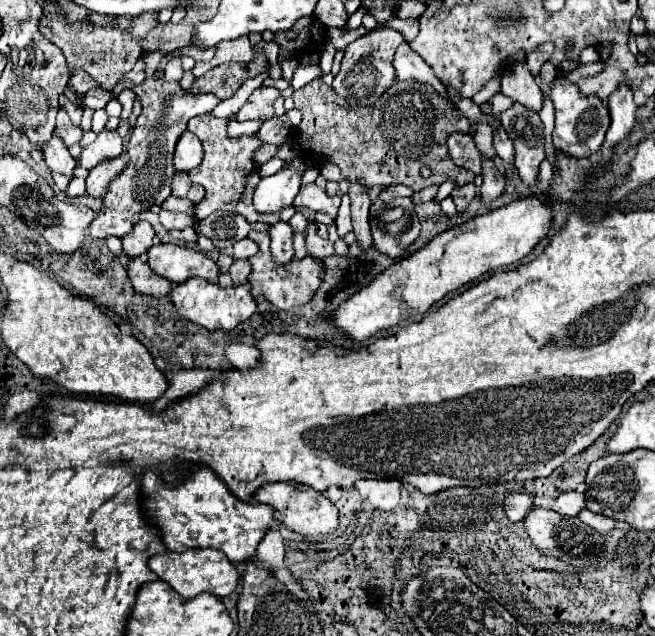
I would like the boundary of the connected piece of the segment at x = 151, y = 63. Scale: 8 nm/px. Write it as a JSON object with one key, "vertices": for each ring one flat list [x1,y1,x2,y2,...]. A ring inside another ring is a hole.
{"vertices":[[143,51,143,61,145,63,145,73,146,75,153,75,155,70,158,68,159,63,166,55,166,53,163,53,161,51]]}

